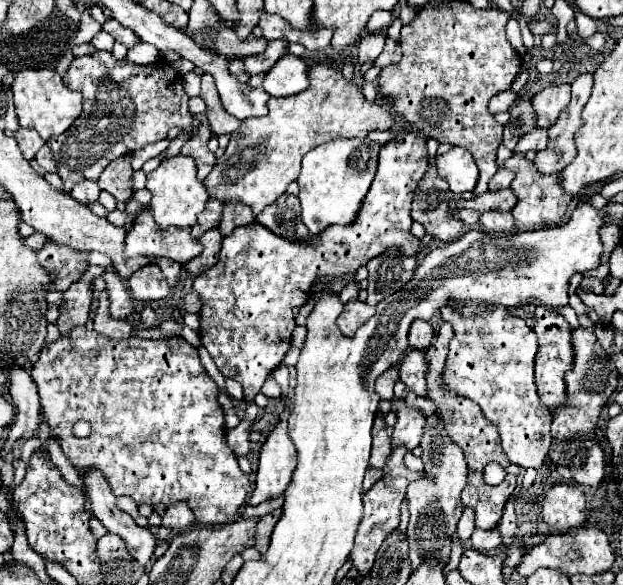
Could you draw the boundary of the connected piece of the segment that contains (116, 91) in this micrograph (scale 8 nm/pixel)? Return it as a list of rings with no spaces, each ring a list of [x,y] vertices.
[[[95,51],[91,55],[75,57],[63,75],[63,83],[79,85],[79,91],[83,93],[83,111],[77,121],[63,135],[55,135],[47,141],[59,177],[63,179],[63,191],[67,193],[83,179],[97,181],[113,159],[131,153],[131,149],[141,149],[147,143],[157,143],[167,137],[169,129],[185,129],[193,121],[181,77],[165,61],[135,65],[127,59],[115,59],[111,51]]]

